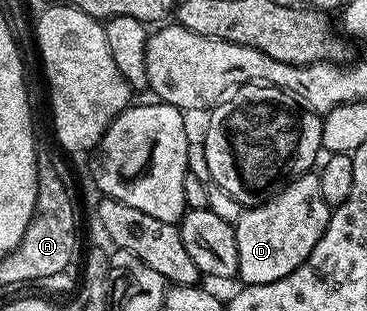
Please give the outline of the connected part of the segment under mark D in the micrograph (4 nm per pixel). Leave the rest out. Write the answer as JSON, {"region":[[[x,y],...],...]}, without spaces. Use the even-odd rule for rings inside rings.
{"region":[[[310,170],[297,180],[292,180],[277,196],[271,197],[266,204],[254,204],[242,211],[235,225],[235,242],[239,246],[239,266],[237,276],[242,285],[266,284],[279,282],[279,278],[287,278],[315,250],[315,242],[323,238],[327,230],[331,206],[323,198],[323,190],[319,190],[317,172]]]}

